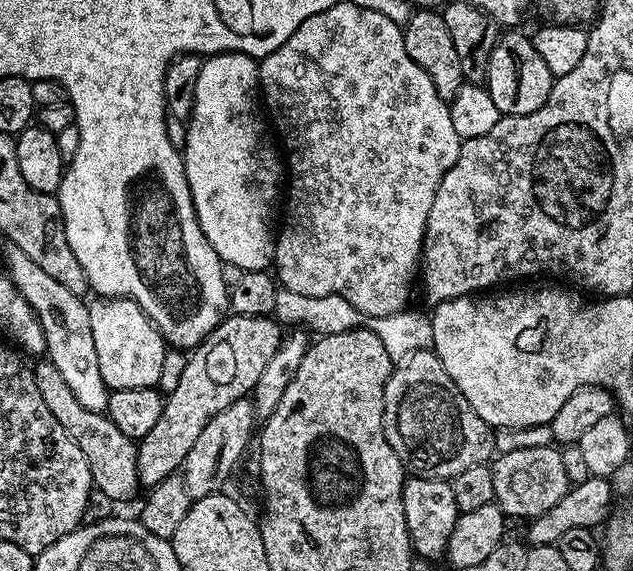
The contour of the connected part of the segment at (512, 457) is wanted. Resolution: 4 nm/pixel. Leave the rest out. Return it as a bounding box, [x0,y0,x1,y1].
[491,445,570,520]

